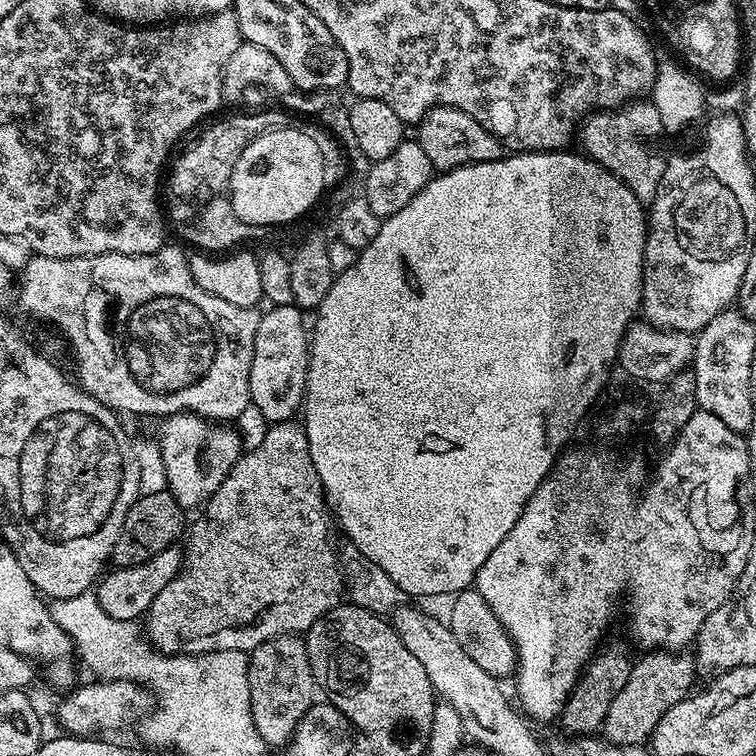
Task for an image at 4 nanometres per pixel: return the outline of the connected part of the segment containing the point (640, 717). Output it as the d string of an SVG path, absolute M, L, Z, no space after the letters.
M648 650L643 655L640 661L632 664L629 680L606 711L602 736L613 744L643 745L651 741L654 726L658 726L662 714L693 691L692 683L698 677L696 662L691 655L677 654L672 650Z

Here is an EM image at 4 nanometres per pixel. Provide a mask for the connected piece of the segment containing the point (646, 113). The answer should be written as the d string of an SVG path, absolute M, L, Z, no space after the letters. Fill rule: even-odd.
M636 98L627 104L621 104L618 108L597 110L592 115L584 117L578 128L578 144L580 140L579 147L583 155L589 156L594 162L613 172L626 186L630 186L634 198L638 198L641 204L648 206L658 194L658 186L662 182L666 155L664 156L663 150L660 149L660 136L664 135L662 118L658 118L658 110L652 105L651 99Z

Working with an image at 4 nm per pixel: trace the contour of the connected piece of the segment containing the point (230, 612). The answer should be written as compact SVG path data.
M293 418L273 424L268 429L268 433L262 438L262 442L251 445L241 455L240 459L233 464L228 472L228 477L221 482L218 490L203 505L200 517L196 520L196 525L187 533L188 545L182 548L182 563L180 572L162 586L158 598L148 607L146 621L146 639L157 652L165 652L168 656L197 656L203 652L221 652L222 650L238 650L239 652L252 652L262 642L266 642L275 636L287 636L289 634L304 634L315 620L322 618L341 603L345 595L344 577L342 569L336 558L334 539L328 533L328 520L330 524L330 512L328 501L324 499L324 487L318 478L318 470L314 470L314 462L310 458L310 450L306 442L306 430L299 419Z

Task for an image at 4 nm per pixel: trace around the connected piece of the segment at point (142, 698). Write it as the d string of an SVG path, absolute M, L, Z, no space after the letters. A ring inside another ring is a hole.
M102 680L99 682L91 682L85 688L76 686L67 693L68 696L60 704L60 724L65 733L74 736L92 736L93 734L112 734L115 728L120 728L123 724L131 725L133 722L139 721L141 716L147 716L154 704L154 697L146 688L130 682L129 680Z

